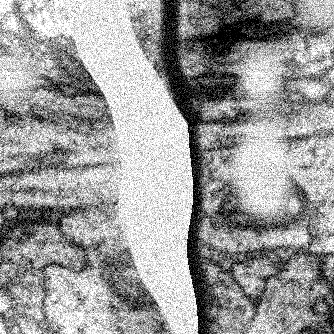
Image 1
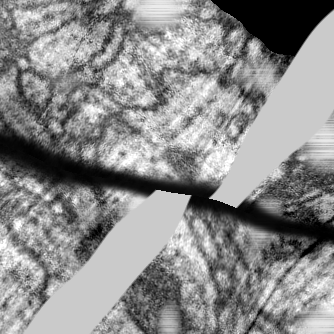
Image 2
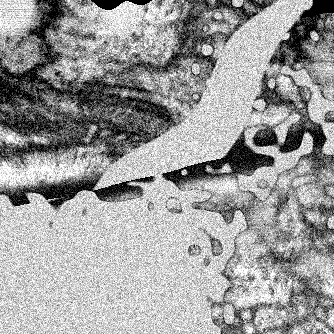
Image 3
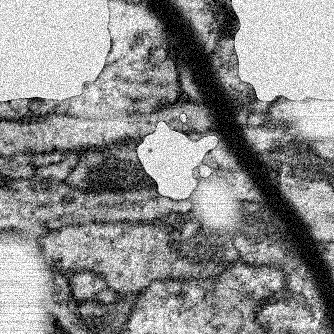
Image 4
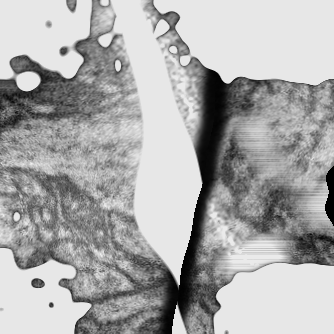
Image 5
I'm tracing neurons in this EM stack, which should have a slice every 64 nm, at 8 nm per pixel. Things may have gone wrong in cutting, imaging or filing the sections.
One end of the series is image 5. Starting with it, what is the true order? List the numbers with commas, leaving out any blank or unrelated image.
5, 3, 4, 1, 2

